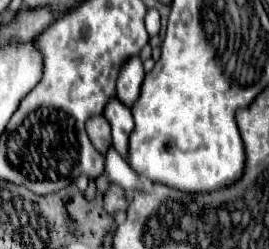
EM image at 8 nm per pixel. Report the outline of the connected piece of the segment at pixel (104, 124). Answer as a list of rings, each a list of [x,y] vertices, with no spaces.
[[[93,116],[87,120],[87,136],[99,152],[107,152],[111,146],[111,128],[105,116]]]

